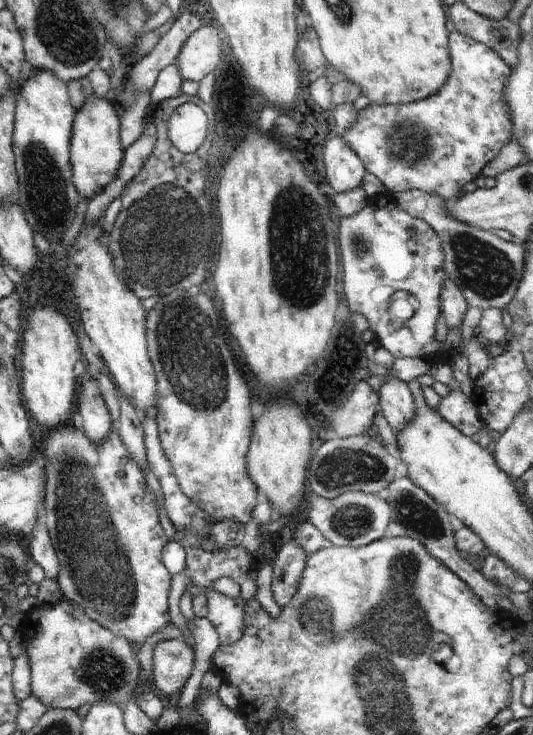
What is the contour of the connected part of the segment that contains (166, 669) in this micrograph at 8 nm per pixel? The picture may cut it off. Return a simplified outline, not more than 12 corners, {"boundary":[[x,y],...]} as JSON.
{"boundary":[[179,639],[153,653],[153,684],[173,702],[195,654]]}

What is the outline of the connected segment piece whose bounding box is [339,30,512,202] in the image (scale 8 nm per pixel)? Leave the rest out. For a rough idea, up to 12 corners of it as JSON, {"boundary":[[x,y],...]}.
{"boundary":[[454,30],[444,86],[340,136],[391,194],[452,202],[512,142],[510,66]]}

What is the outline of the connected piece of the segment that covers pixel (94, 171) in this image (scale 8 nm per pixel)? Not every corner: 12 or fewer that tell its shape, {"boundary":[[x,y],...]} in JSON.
{"boundary":[[113,105],[75,110],[73,184],[81,200],[112,184],[124,158]]}

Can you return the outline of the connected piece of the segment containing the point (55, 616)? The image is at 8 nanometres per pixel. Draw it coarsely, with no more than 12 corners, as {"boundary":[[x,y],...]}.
{"boundary":[[66,598],[18,626],[32,696],[124,708],[137,649]]}

